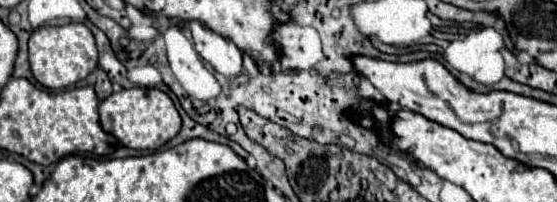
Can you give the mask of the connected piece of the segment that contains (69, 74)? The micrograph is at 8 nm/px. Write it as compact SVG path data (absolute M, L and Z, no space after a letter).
M65 24L65 26L47 26L33 30L29 38L29 64L35 80L49 88L67 88L89 76L97 68L97 46L91 30L85 24Z

